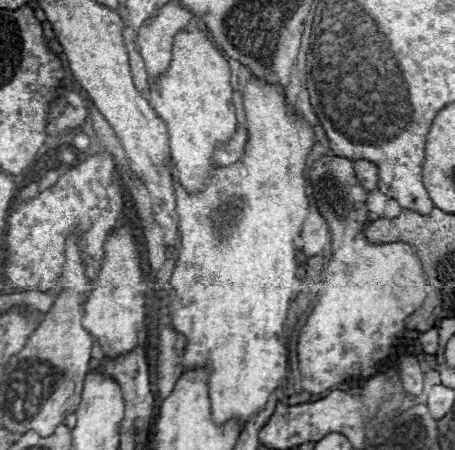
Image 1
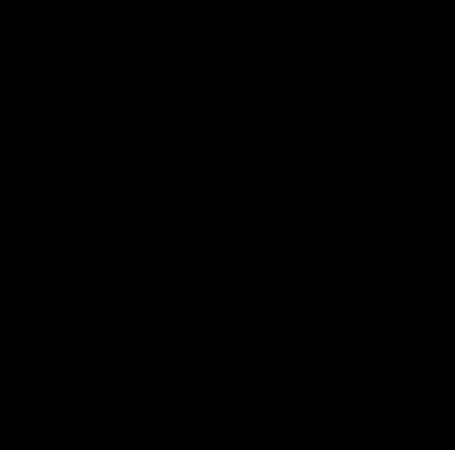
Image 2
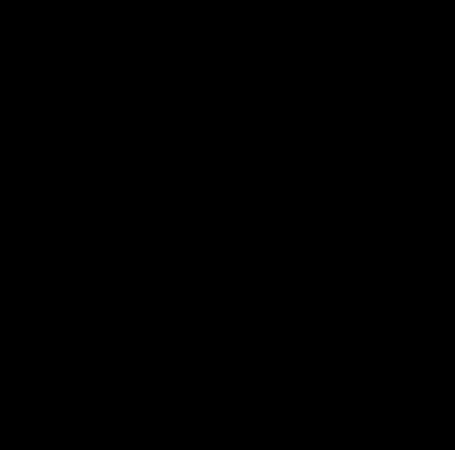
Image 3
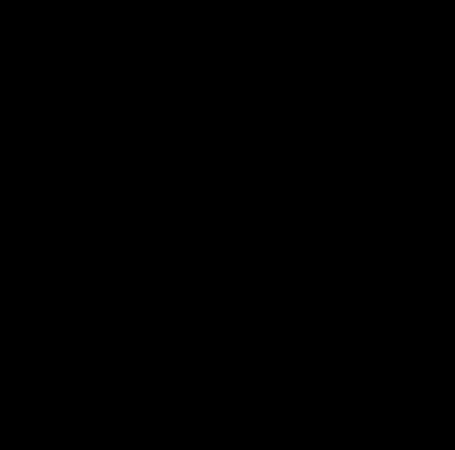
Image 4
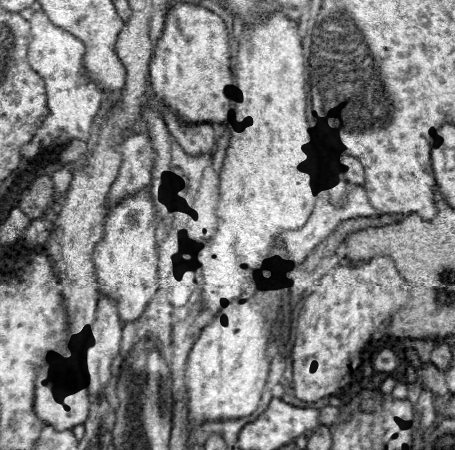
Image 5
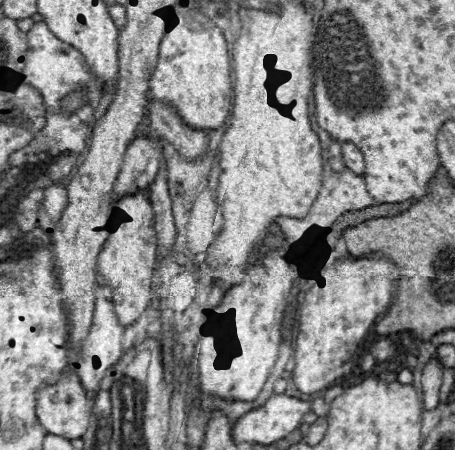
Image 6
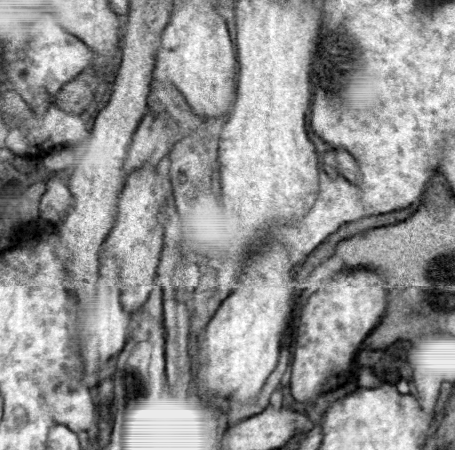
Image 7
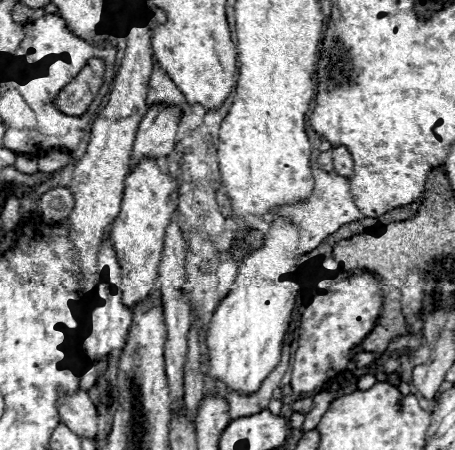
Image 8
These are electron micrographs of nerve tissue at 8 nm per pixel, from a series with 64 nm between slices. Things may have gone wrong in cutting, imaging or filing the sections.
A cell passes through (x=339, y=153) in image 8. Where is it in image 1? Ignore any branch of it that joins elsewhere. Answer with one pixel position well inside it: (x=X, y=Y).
(x=367, y=172)

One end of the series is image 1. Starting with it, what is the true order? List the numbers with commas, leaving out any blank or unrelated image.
1, 5, 6, 7, 8

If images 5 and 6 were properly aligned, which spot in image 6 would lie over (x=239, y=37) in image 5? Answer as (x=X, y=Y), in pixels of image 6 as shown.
(x=236, y=47)

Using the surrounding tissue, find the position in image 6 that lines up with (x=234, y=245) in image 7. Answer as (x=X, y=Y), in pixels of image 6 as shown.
(x=237, y=235)

